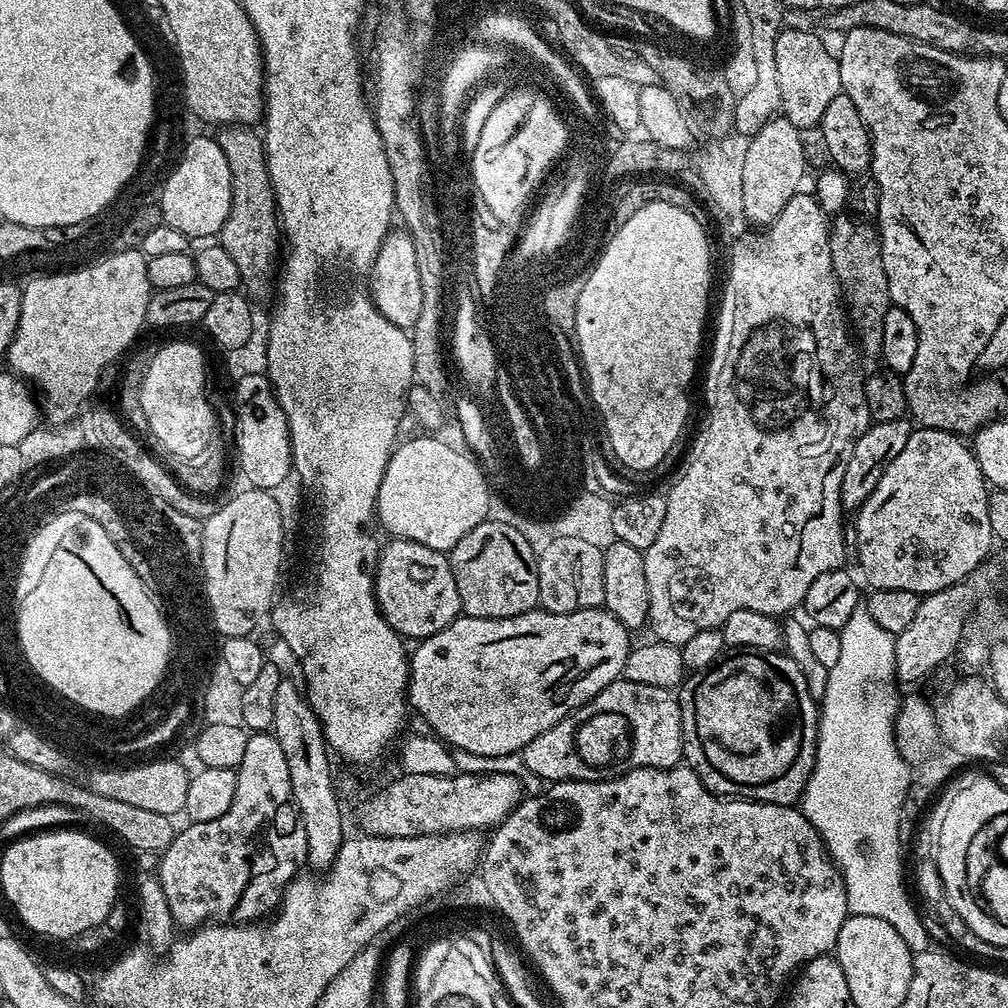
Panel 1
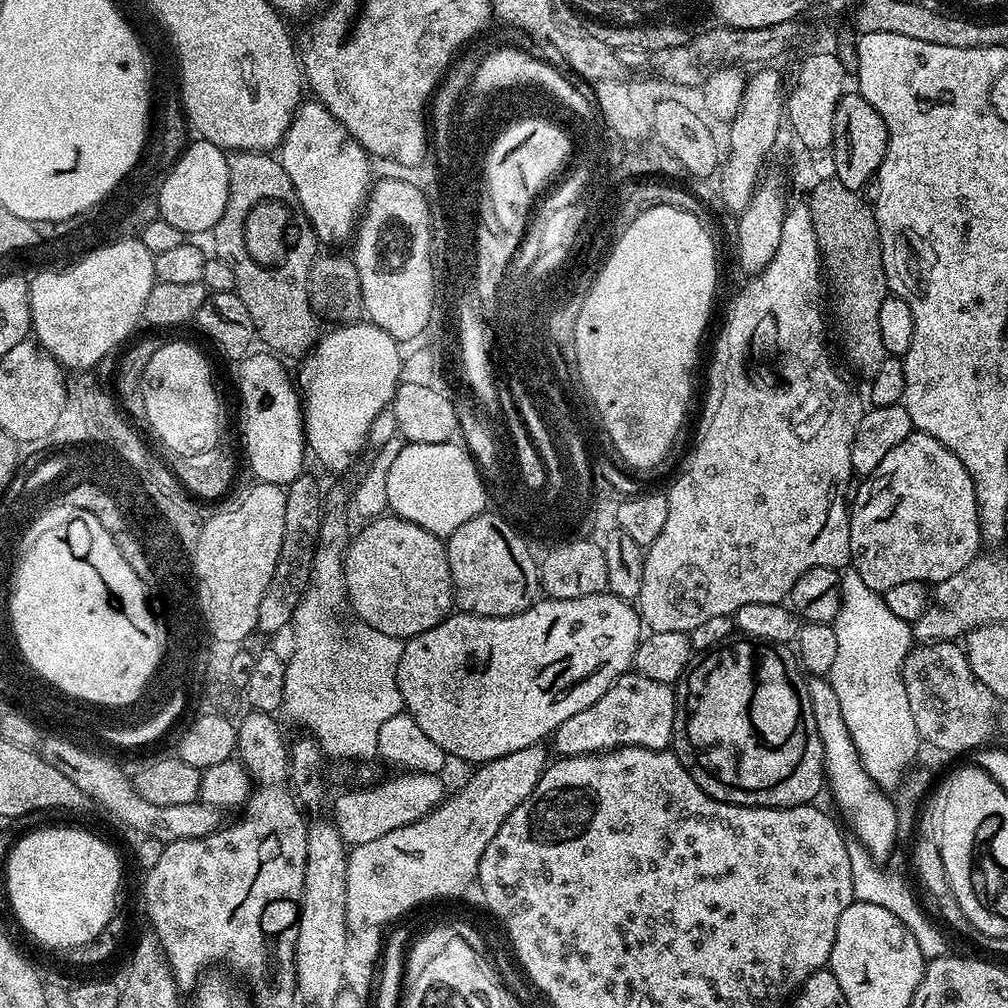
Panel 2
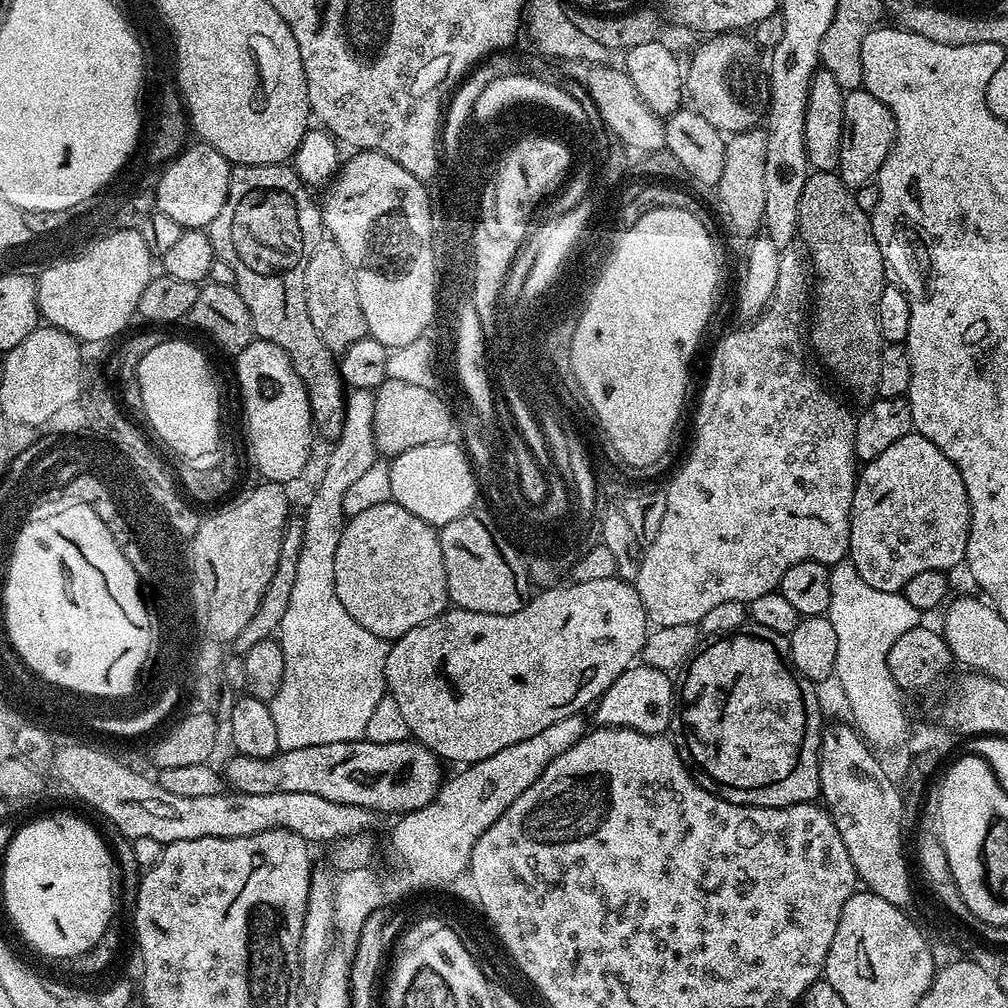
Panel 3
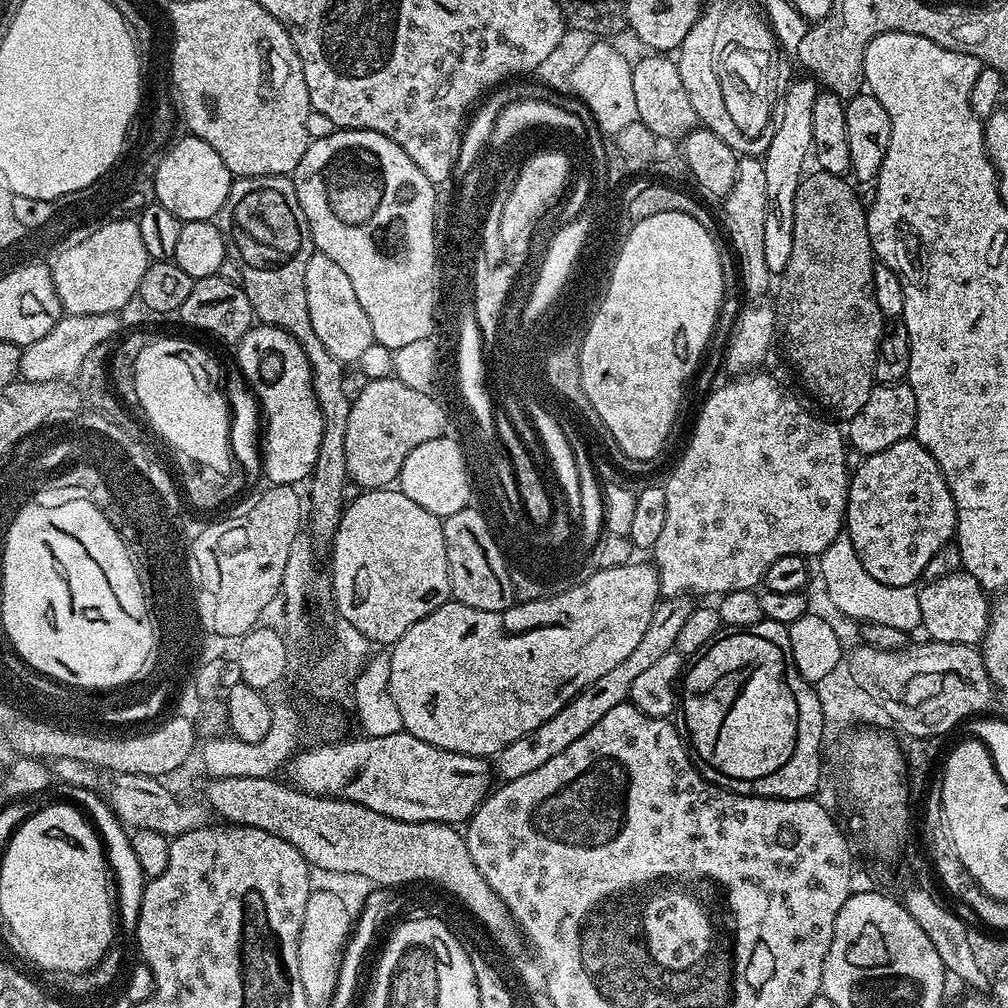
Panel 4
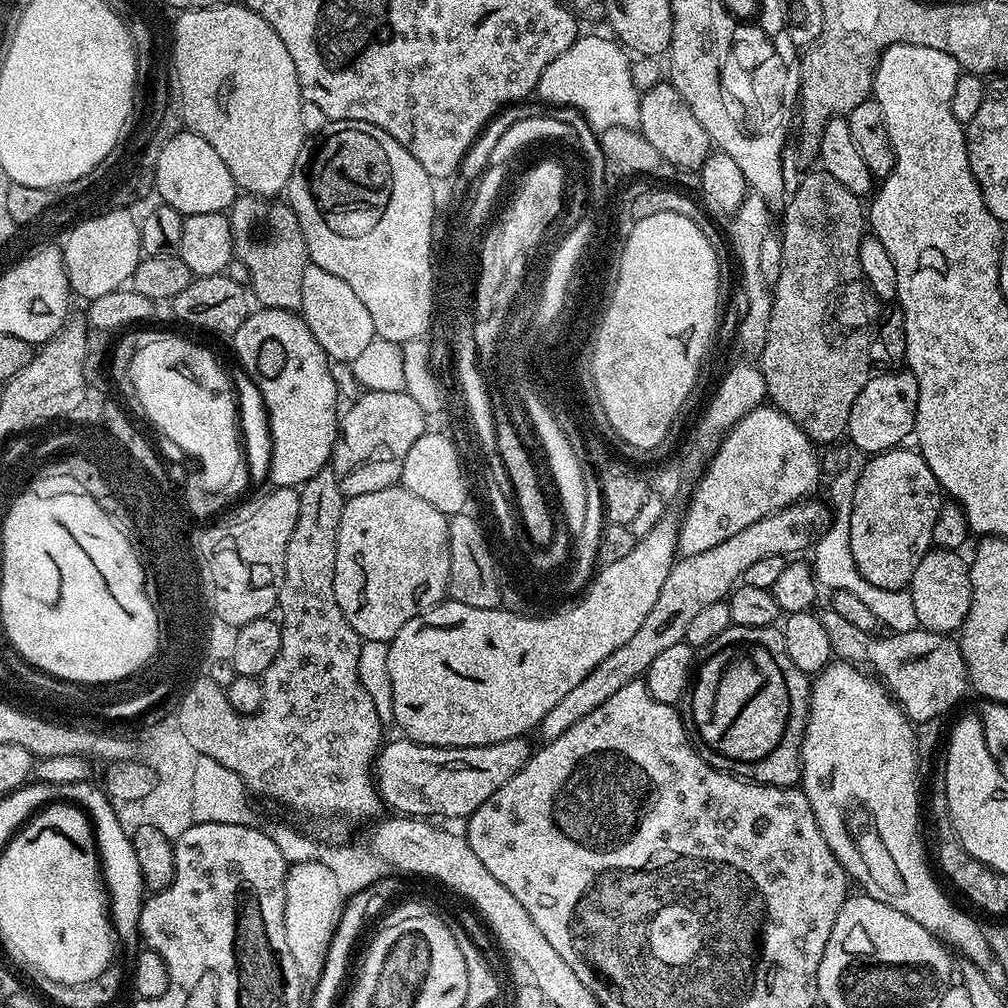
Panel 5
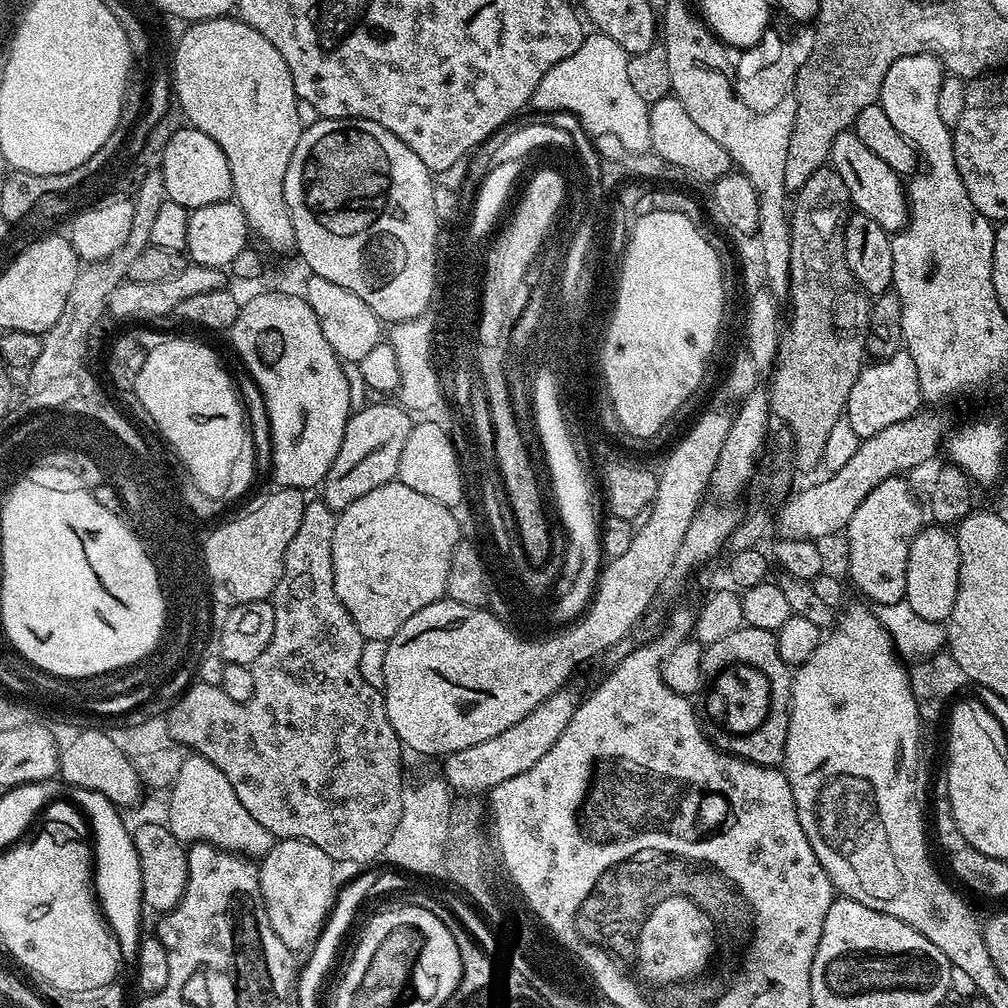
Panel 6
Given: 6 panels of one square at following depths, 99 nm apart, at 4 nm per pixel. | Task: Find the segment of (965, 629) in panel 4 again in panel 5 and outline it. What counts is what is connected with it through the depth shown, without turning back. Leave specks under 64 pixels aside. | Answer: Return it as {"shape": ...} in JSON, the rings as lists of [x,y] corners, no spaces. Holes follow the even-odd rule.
{"shape":[[[933,547],[918,562],[912,575],[910,591],[914,598],[914,610],[918,614],[921,628],[945,634],[955,633],[964,624],[966,614],[972,605],[969,561],[960,557],[959,551]]]}

